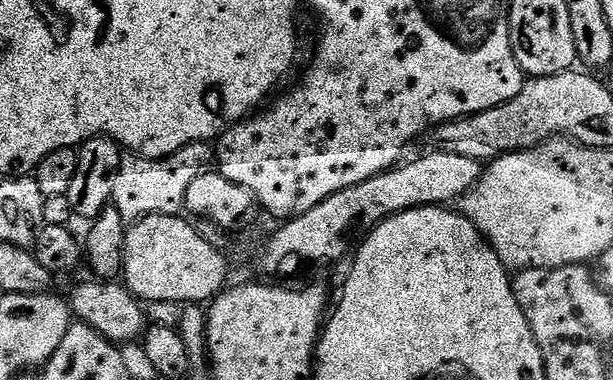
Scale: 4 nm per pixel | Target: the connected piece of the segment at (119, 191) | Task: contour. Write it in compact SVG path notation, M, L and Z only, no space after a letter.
M194 142L167 158L123 156L116 172L117 184L113 184L111 201L121 212L123 221L128 224L148 218L151 214L182 215L189 184L192 184L197 176L210 171L214 161L215 151L211 142Z

